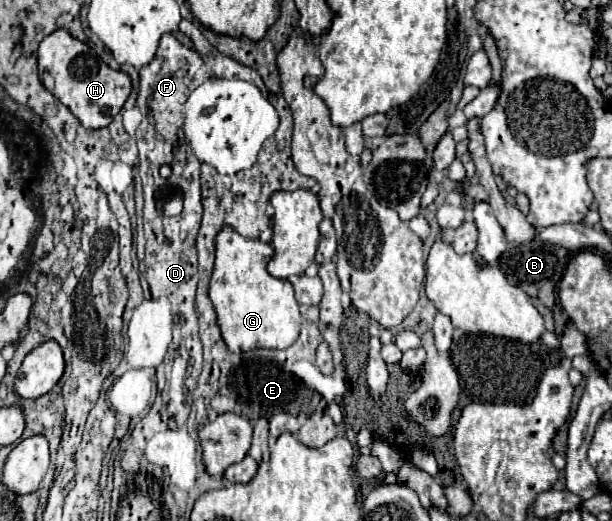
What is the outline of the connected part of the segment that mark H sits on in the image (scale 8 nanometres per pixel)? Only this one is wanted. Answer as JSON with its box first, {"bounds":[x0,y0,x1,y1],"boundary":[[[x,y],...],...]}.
{"bounds":[38,28,132,128],"boundary":[[[62,28],[54,30],[40,42],[38,68],[48,92],[54,94],[80,120],[84,128],[108,126],[132,90],[132,82],[126,72],[112,70],[104,62],[100,66],[96,52]]]}

